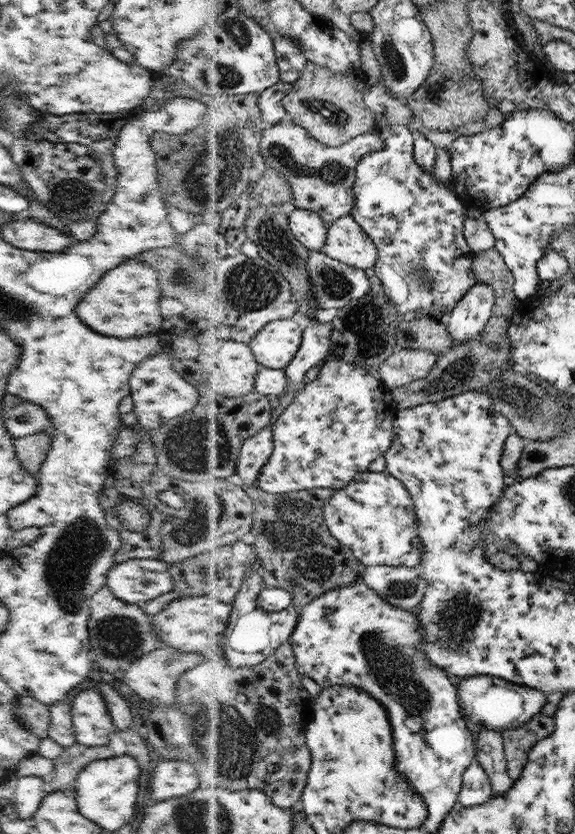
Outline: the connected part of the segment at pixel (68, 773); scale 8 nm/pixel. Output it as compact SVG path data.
M75 743L55 758L54 776L52 776L51 790L73 792L77 778L82 769L94 760L116 756L113 749L105 746L88 747Z

